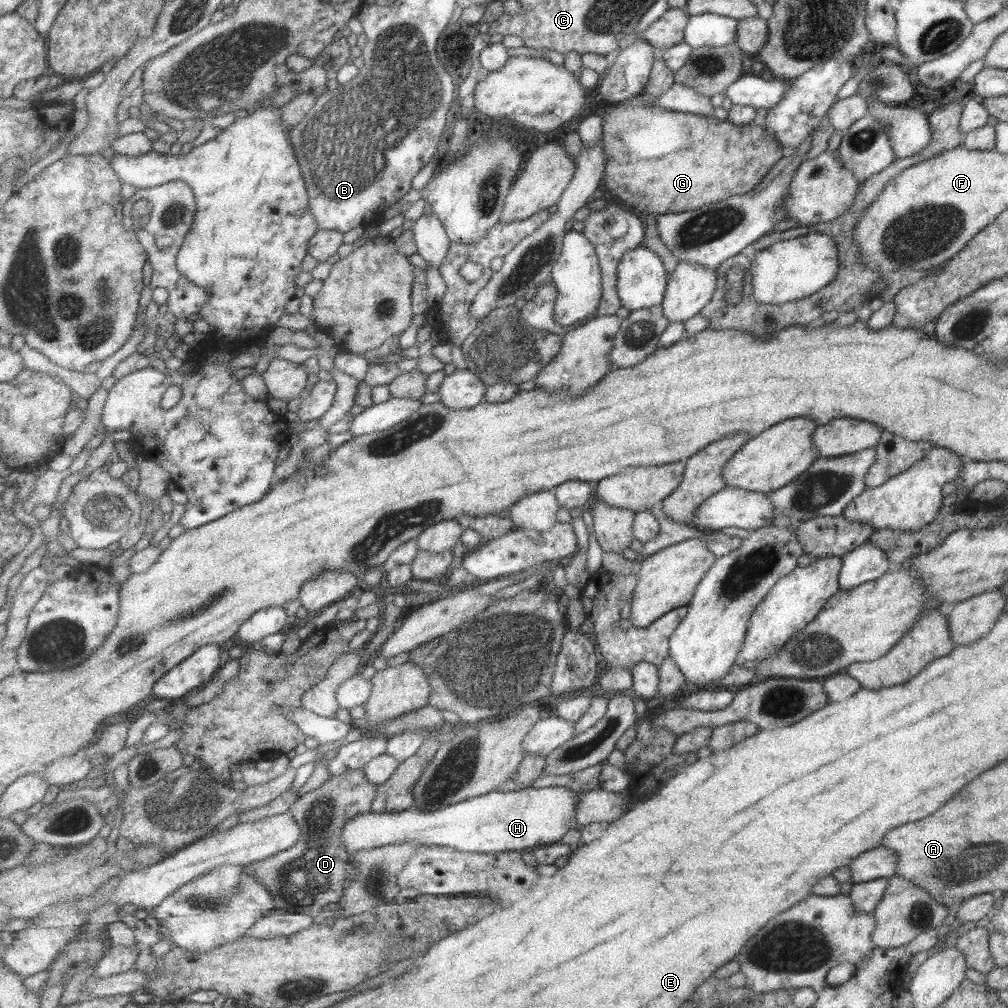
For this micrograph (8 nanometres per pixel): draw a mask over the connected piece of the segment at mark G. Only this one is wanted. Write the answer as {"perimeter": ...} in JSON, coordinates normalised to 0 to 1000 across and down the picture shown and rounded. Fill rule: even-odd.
{"perimeter":[[[608,104],[607,109],[597,115],[595,139],[600,156],[597,184],[633,213],[685,209],[727,193],[741,192],[780,153],[777,146],[758,131],[756,123],[746,120],[739,125],[729,125],[707,114],[663,110],[653,104]]]}

